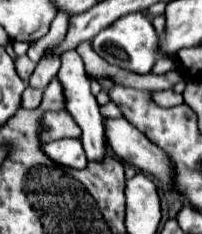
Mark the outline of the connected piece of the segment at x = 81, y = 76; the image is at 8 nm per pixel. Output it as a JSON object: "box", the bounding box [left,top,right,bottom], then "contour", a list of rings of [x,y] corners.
{"box":[57,51,105,161],"contour":[[[67,51],[61,55],[61,69],[57,73],[59,83],[63,85],[63,95],[67,97],[67,111],[73,115],[77,125],[83,129],[81,143],[87,153],[89,161],[99,161],[105,157],[105,129],[103,129],[103,115],[99,111],[99,103],[89,89],[89,75],[83,67],[83,59],[77,51]]]}

